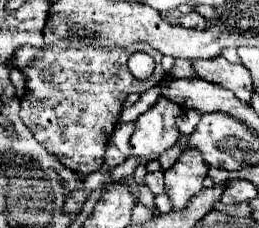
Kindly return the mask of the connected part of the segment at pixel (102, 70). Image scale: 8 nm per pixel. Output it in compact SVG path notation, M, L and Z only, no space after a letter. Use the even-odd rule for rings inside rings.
M64 39L48 45L40 59L34 59L22 71L26 73L26 91L20 99L20 119L32 131L34 139L42 143L68 169L88 175L98 171L104 161L104 151L110 135L118 125L122 103L130 93L142 93L164 79L160 65L162 55L146 43L132 43L128 49L108 49L90 45L88 39ZM132 53L148 53L156 69L150 79L136 79L128 71Z

